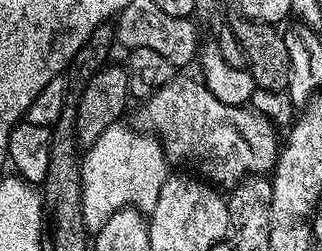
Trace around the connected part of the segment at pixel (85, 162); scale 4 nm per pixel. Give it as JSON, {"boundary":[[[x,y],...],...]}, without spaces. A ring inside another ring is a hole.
{"boundary":[[[124,122],[111,124],[102,138],[98,138],[98,142],[83,153],[80,173],[85,229],[99,230],[115,212],[123,208],[137,208],[139,212],[151,214],[154,202],[158,202],[158,194],[162,194],[162,186],[170,175],[164,147],[147,131],[132,128],[127,128]]]}

